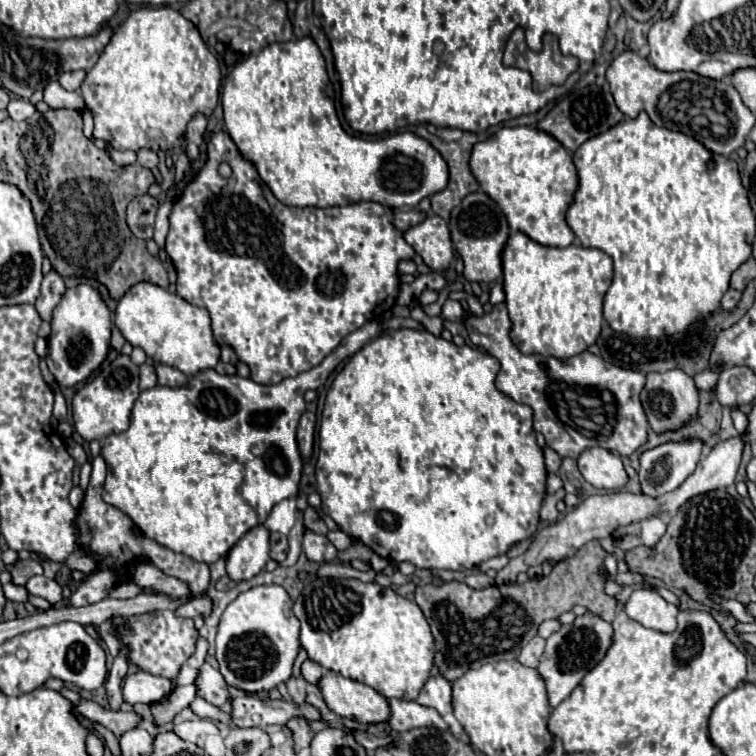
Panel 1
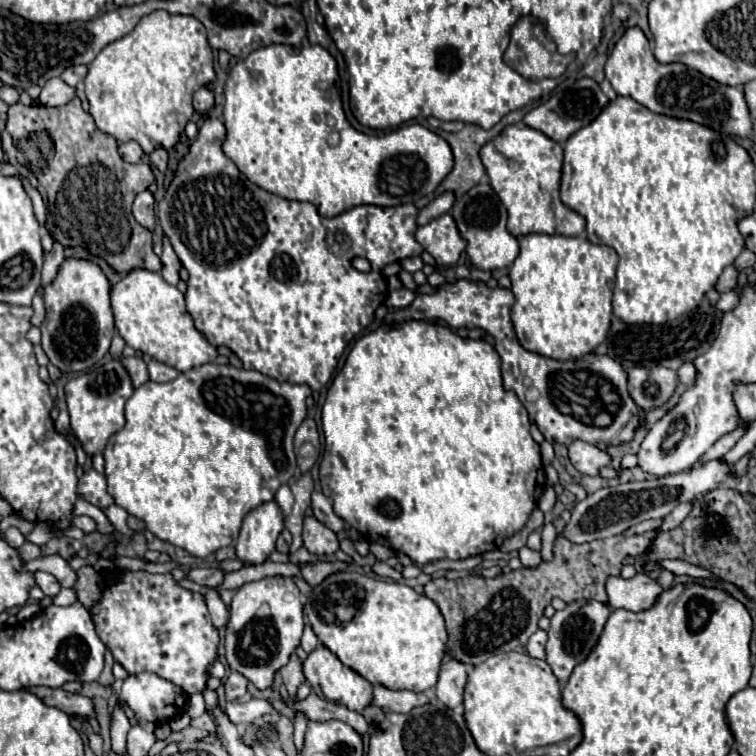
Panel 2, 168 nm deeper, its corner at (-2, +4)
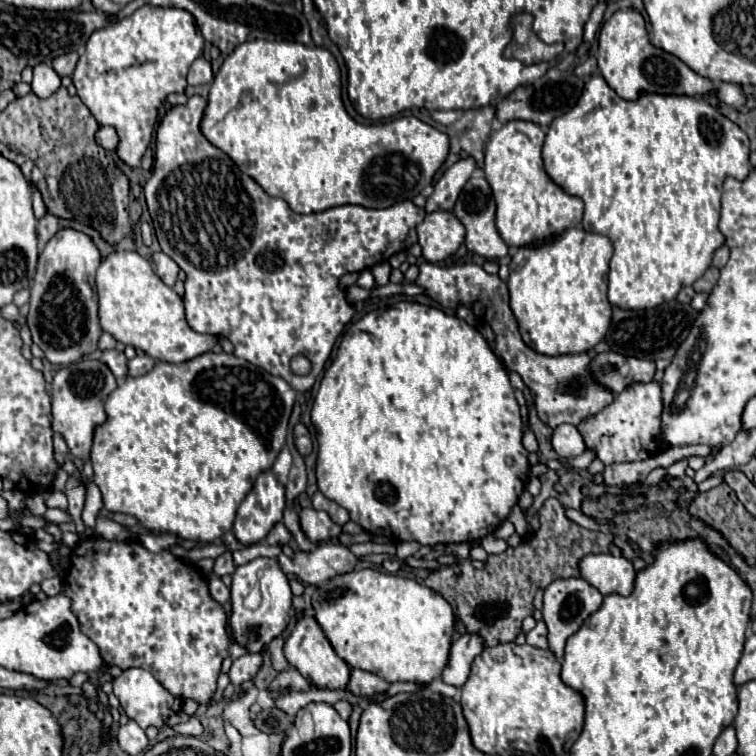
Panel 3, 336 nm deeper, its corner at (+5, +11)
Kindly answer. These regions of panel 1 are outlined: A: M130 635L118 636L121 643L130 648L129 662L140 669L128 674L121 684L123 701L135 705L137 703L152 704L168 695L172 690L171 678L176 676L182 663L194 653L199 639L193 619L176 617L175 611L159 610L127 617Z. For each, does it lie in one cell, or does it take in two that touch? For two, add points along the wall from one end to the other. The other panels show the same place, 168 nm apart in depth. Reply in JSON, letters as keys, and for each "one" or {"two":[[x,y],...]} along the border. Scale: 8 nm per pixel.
{"A":{"two":[[140,669],[155,674],[170,679]]}}

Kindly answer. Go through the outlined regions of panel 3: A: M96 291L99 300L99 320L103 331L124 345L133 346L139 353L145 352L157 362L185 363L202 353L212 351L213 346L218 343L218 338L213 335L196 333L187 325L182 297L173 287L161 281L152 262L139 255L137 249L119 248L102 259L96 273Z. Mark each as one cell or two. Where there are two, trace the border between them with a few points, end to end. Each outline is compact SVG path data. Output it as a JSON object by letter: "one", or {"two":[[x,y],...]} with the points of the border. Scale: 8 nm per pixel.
{"A":"one"}

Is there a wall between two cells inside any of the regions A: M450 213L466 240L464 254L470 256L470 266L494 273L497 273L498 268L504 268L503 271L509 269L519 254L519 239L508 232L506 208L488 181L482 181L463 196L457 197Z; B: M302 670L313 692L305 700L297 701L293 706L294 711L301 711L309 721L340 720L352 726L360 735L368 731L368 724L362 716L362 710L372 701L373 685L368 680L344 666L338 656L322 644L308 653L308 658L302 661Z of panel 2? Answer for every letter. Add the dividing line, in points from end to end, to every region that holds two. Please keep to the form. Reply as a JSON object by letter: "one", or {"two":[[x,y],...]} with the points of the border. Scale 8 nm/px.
{"A":"one","B":{"two":[[312,692],[326,699],[343,703],[361,713]]}}

